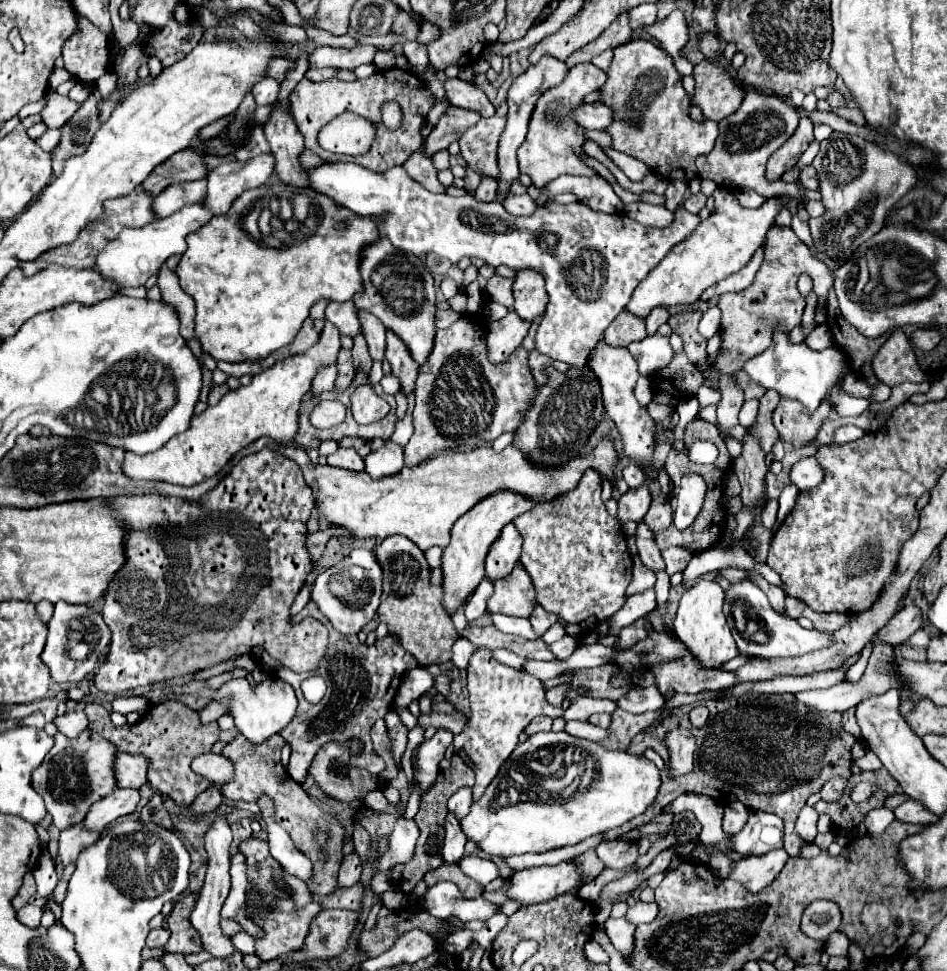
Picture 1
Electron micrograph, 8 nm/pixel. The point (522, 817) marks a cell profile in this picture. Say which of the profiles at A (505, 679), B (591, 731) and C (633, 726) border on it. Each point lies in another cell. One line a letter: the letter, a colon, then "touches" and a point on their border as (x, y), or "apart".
A: touches (497, 773)
B: touches (580, 737)
C: touches (611, 748)

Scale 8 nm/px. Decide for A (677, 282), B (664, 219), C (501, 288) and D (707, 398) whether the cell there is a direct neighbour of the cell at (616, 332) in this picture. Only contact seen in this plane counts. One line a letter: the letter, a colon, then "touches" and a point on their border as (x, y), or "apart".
A: touches (633, 314)
B: apart
C: apart
D: apart

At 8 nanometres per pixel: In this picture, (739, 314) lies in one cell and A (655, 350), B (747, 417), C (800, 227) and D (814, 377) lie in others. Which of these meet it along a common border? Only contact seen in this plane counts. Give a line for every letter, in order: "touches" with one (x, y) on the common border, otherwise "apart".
A: apart
B: touches (739, 412)
C: touches (802, 241)
D: touches (767, 348)

